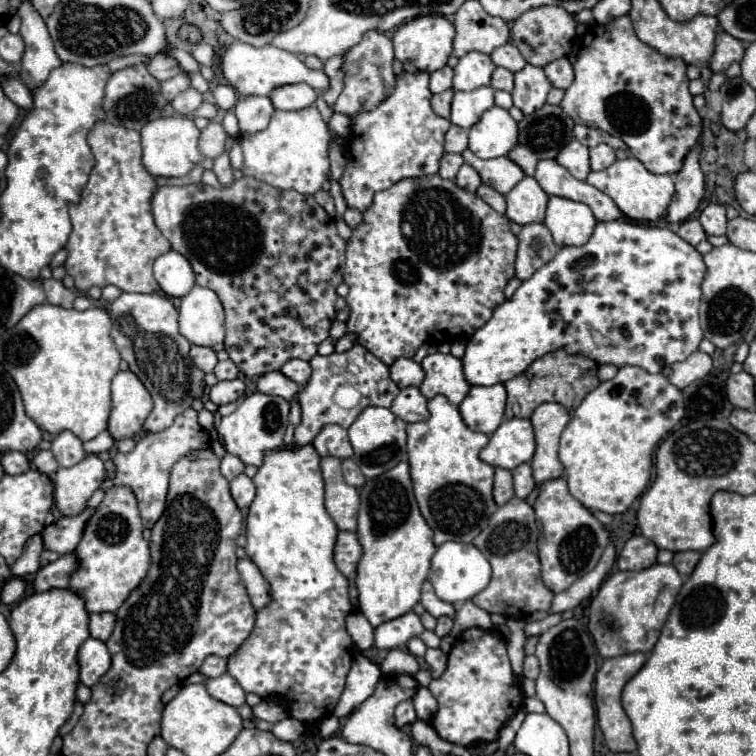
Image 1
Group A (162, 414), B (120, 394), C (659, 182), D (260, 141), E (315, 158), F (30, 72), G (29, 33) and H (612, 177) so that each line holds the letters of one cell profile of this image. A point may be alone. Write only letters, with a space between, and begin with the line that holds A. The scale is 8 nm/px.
A
B
C H
D E
F G

